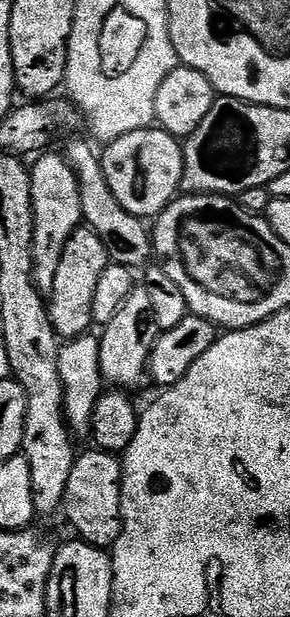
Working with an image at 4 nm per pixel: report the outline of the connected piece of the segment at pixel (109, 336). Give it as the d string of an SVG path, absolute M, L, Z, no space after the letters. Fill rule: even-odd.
M144 287L134 288L127 303L123 303L123 307L115 315L115 319L111 319L111 323L104 326L102 333L105 333L100 334L99 337L101 343L99 363L102 378L110 386L122 391L133 391L141 380L146 380L149 354L152 353L153 345L159 336L159 330L151 311L151 298L148 297Z

